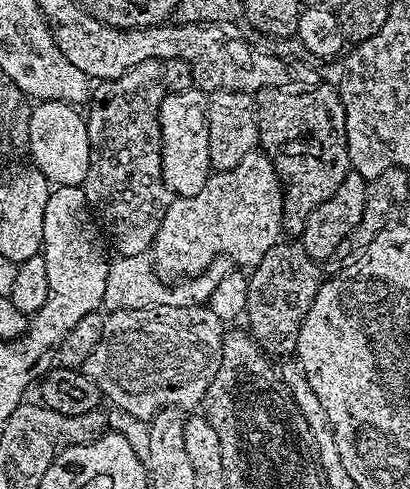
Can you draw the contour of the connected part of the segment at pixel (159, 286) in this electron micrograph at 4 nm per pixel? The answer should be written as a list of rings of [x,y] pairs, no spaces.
[[[148,253],[130,255],[129,257],[117,256],[109,264],[108,278],[106,279],[106,295],[103,308],[113,309],[149,309],[155,305],[169,305],[170,307],[186,307],[187,305],[204,305],[215,291],[216,284],[225,274],[223,268],[209,267],[203,274],[191,278],[185,289],[167,289],[165,282],[158,276],[152,258]]]

